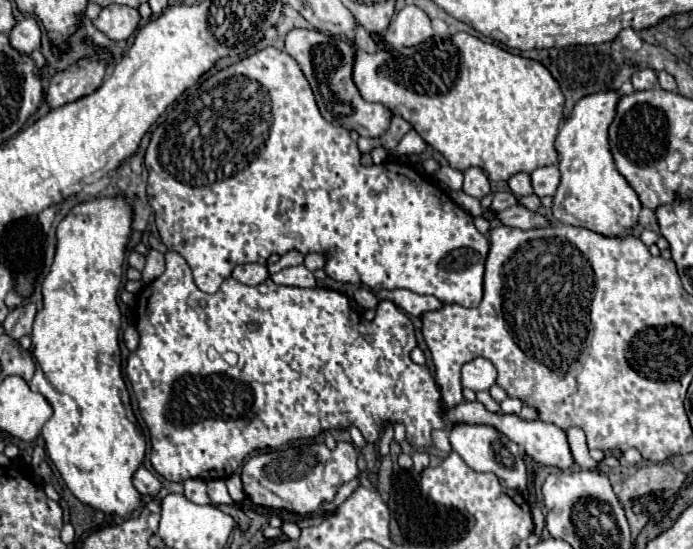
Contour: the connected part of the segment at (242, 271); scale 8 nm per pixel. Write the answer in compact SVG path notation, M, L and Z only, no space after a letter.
M244 264L244 266L234 268L232 278L236 278L238 282L256 286L256 284L260 284L260 282L264 282L268 278L268 270L262 264Z

